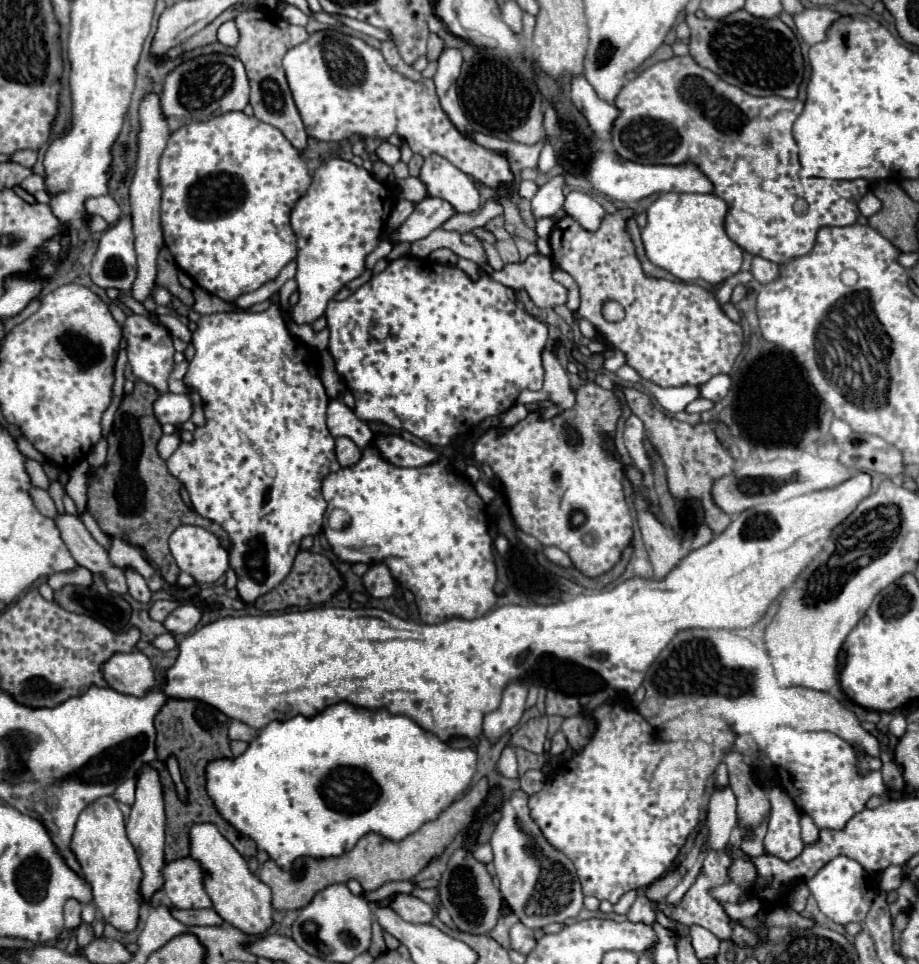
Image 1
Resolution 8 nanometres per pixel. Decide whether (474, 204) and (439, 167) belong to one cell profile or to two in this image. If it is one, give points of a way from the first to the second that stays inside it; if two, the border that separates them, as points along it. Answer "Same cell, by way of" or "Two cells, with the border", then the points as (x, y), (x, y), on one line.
Same cell, by way of (448, 194)

